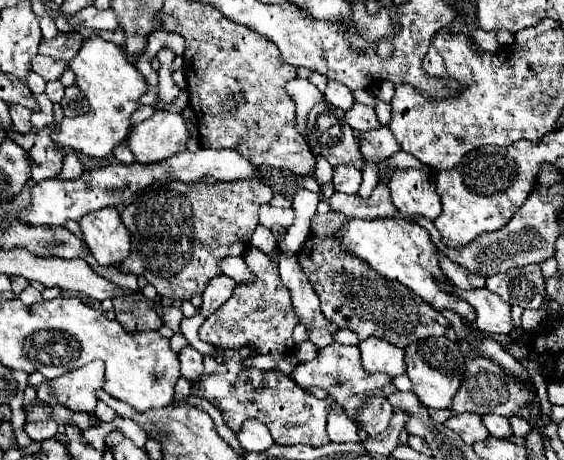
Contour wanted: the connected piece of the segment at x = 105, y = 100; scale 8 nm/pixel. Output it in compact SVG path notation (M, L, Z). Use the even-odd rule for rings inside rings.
M92 34L86 38L78 54L68 62L76 76L76 86L90 102L90 112L78 118L64 118L52 132L58 148L80 152L90 158L106 158L130 132L130 116L138 108L138 98L148 90L144 76L126 60L124 50L112 42Z

